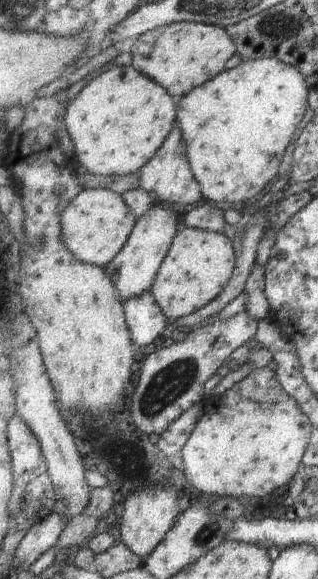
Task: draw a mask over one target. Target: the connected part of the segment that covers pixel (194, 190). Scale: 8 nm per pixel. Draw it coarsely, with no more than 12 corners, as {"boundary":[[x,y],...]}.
{"boundary":[[176,125],[140,171],[140,188],[173,209],[203,200]]}

